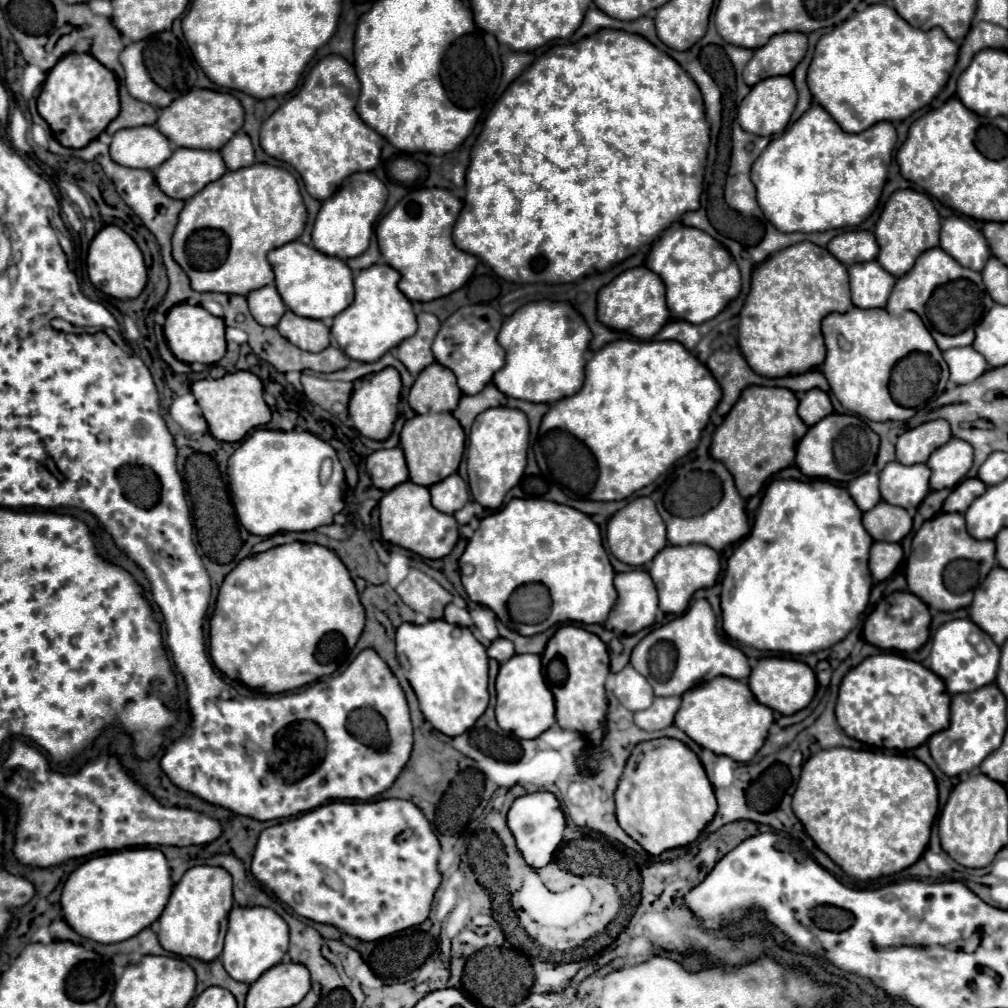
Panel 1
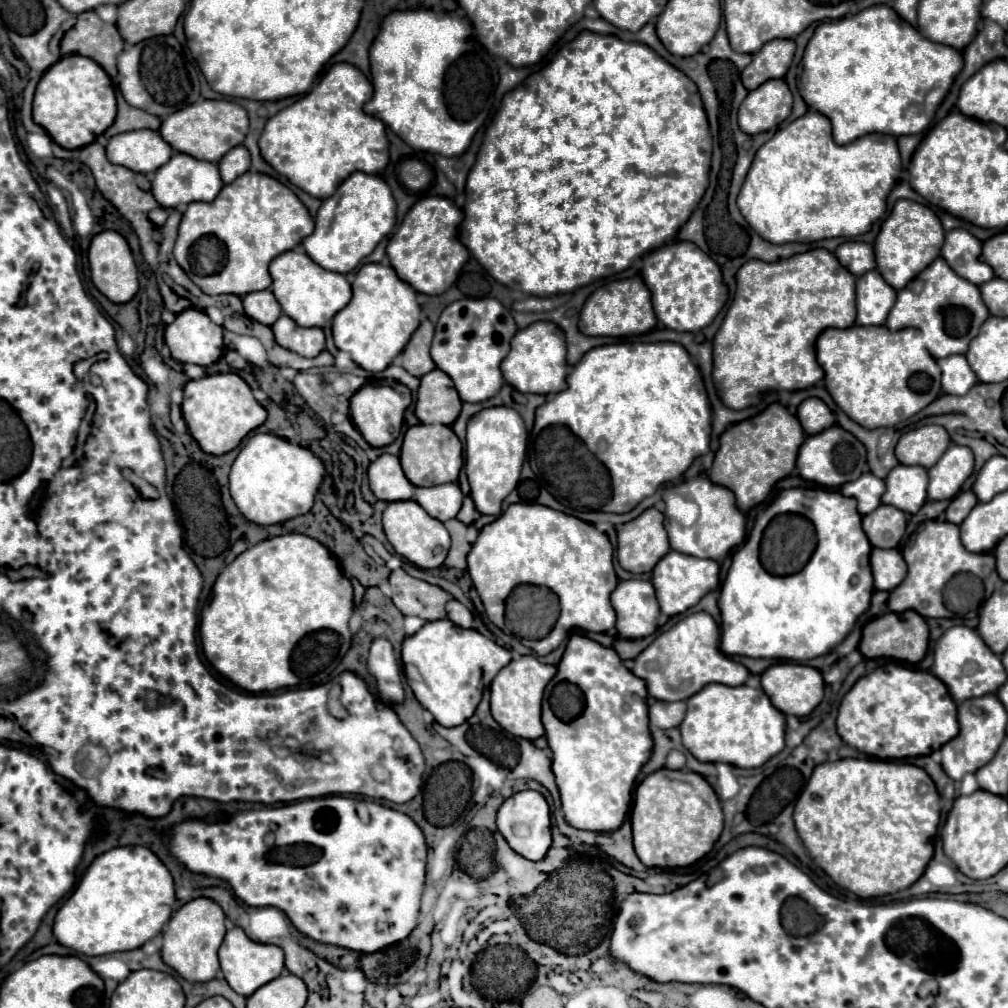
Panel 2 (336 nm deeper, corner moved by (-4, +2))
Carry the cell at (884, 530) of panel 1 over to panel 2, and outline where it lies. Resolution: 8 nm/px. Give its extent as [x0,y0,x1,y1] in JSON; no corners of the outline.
[862,505,906,549]

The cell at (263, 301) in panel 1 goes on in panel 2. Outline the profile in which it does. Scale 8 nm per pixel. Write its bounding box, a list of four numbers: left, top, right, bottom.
[242,289,282,325]

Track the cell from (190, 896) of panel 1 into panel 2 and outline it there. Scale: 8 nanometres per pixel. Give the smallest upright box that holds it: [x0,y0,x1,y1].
[162,897,226,983]

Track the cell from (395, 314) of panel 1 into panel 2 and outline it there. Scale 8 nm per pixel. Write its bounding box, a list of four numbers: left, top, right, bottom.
[332,263,420,373]

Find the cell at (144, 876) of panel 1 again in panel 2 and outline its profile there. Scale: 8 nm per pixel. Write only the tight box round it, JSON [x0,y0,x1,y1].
[52,847,174,957]

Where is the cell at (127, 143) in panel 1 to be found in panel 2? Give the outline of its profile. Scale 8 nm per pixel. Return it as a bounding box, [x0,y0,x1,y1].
[106,129,172,173]

